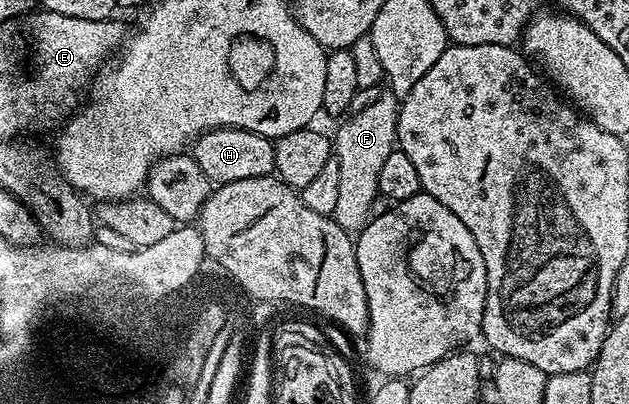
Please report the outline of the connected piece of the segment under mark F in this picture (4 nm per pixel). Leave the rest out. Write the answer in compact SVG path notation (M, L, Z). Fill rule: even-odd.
M379 93L378 98L372 100L372 104L368 104L368 108L353 111L345 119L347 122L332 134L333 157L338 159L340 180L340 196L336 199L332 217L340 224L340 228L351 232L361 231L375 209L374 198L379 197L380 171L385 158L396 149L399 105L399 99L393 94Z

